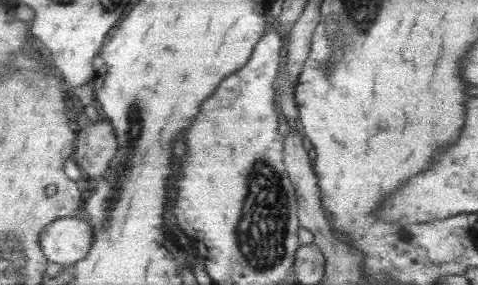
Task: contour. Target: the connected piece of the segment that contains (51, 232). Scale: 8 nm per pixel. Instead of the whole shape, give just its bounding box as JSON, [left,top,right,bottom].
[40,215,95,267]

